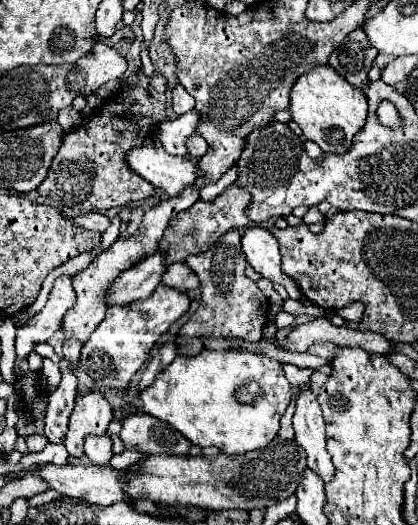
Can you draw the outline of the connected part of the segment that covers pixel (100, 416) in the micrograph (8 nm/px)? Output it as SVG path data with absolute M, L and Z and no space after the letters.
M98 391L76 399L76 407L70 415L68 433L64 441L68 453L80 459L84 455L84 437L104 435L110 421L112 421L112 409Z

